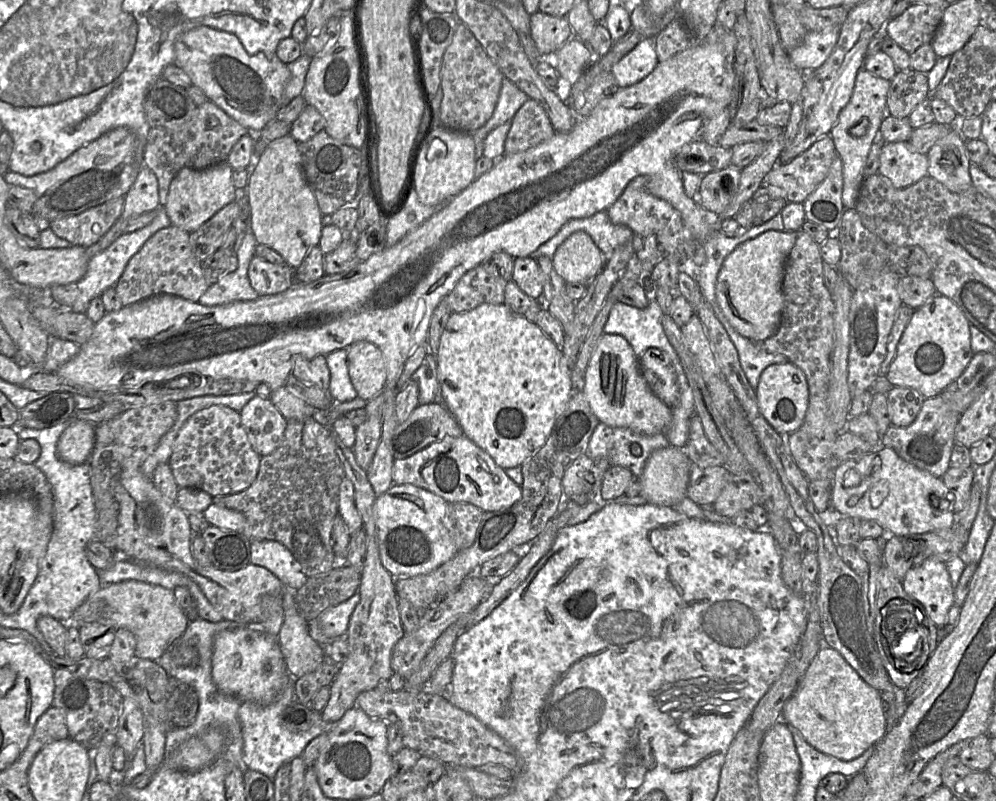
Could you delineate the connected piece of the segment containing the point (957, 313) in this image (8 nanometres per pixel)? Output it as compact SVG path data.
M936 293L928 302L915 309L898 343L895 357L886 374L893 386L903 386L919 391L925 398L942 393L967 368L973 358L969 321L962 310L948 297Z

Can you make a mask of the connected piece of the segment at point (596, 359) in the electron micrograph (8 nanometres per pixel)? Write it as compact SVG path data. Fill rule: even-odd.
M603 333L585 373L583 390L592 412L611 427L630 428L638 433L665 433L672 420L672 409L650 389L640 371L639 358L620 334Z

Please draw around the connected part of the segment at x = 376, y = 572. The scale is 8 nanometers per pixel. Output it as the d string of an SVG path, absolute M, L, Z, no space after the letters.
M331 430L335 442L335 450L340 458L345 472L355 490L355 505L359 511L363 530L367 535L367 553L359 586L360 601L355 607L348 626L346 641L348 657L340 665L337 676L330 685L330 698L321 712L321 718L328 723L338 722L346 711L355 706L359 694L373 690L381 679L390 679L394 671L391 668L392 650L395 644L405 635L401 621L396 579L384 568L378 546L376 524L373 507L376 493L369 482L368 474L356 461L352 448L348 448L334 430Z

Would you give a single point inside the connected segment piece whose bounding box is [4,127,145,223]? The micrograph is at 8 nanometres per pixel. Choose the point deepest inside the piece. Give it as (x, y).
(105, 169)

